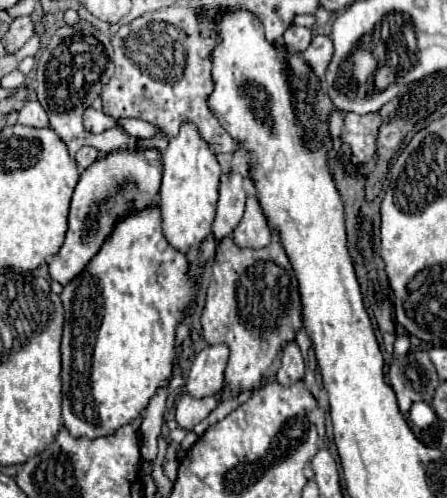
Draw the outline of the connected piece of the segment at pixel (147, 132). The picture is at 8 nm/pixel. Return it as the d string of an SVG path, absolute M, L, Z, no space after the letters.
M120 120L122 122L122 128L132 134L132 136L138 136L138 138L162 138L162 130L158 130L158 126L150 126L150 122L142 122L142 120Z

